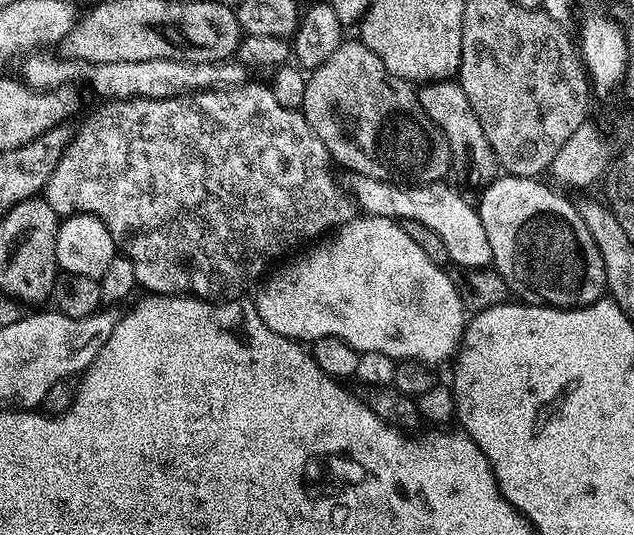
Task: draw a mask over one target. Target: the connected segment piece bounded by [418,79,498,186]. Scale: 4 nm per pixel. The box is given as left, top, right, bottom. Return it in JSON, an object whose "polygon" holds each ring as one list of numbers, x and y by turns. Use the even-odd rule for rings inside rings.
{"polygon":[[455,79,433,80,431,84,419,85,418,95,426,114,440,127,446,142,450,146,452,164,460,168,464,168,468,164,469,182,480,184,479,186,487,185,498,172,496,155,494,150,490,150,490,142,486,142,486,134,482,134,478,114,474,114,474,106,470,106,470,98,466,98,460,83],[467,148,468,156,464,153]]}

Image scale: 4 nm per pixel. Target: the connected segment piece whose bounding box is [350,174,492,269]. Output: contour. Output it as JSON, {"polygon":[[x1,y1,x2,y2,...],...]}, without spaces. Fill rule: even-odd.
{"polygon":[[359,174,353,175,352,189,350,195,357,205,360,204,365,213,369,216,391,216,397,221,413,220,414,222,422,222,422,226,430,226,430,230,434,230,434,234,438,234,438,238,442,238,443,244,448,251,448,259,454,265,460,264,461,269,465,268,487,268,492,263,492,251,490,250,490,238,486,238,486,230,480,221,479,211,475,207,472,208,455,192,452,188,447,188,447,183,437,182,434,184,416,184,415,186,405,186,400,182,390,180,379,180,378,178,370,178]]}

